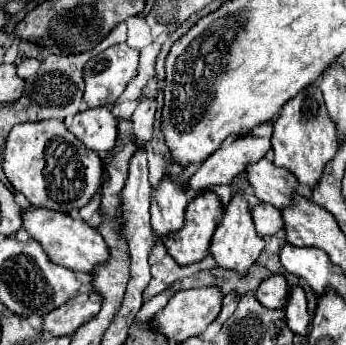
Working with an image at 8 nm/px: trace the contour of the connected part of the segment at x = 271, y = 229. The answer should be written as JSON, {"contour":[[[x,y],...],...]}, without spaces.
{"contour":[[[259,203],[255,209],[253,209],[253,223],[255,223],[255,229],[259,235],[275,235],[277,231],[283,229],[283,217],[281,217],[281,211],[275,209],[273,205],[267,205],[267,203]]]}

